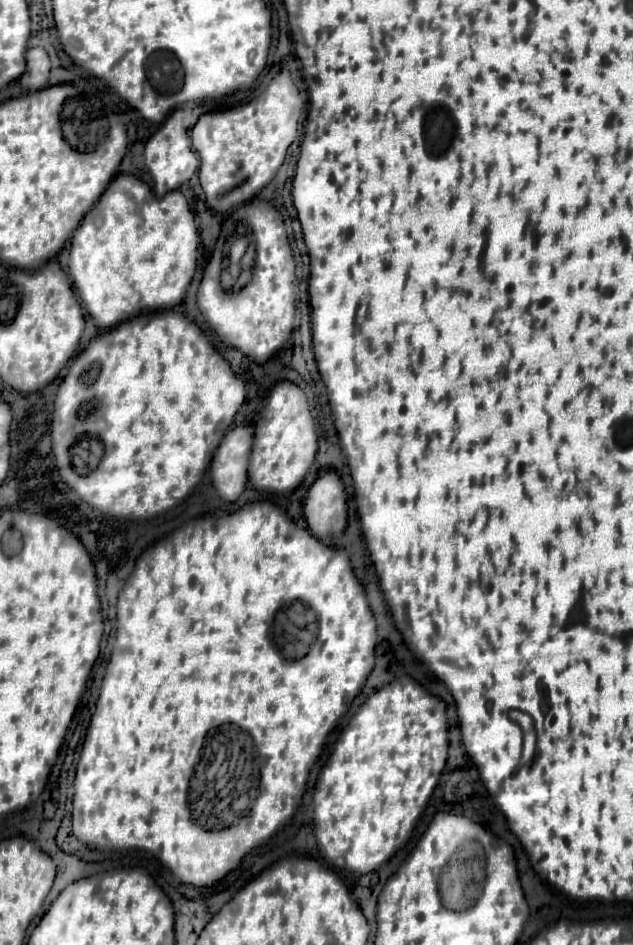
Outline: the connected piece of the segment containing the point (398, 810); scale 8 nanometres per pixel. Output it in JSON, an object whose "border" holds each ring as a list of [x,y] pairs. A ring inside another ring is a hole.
{"border":[[[407,676],[367,698],[339,736],[335,752],[325,762],[313,794],[317,846],[329,866],[359,876],[369,874],[395,856],[395,852],[411,838],[445,768],[449,746],[447,732],[445,704]]]}

